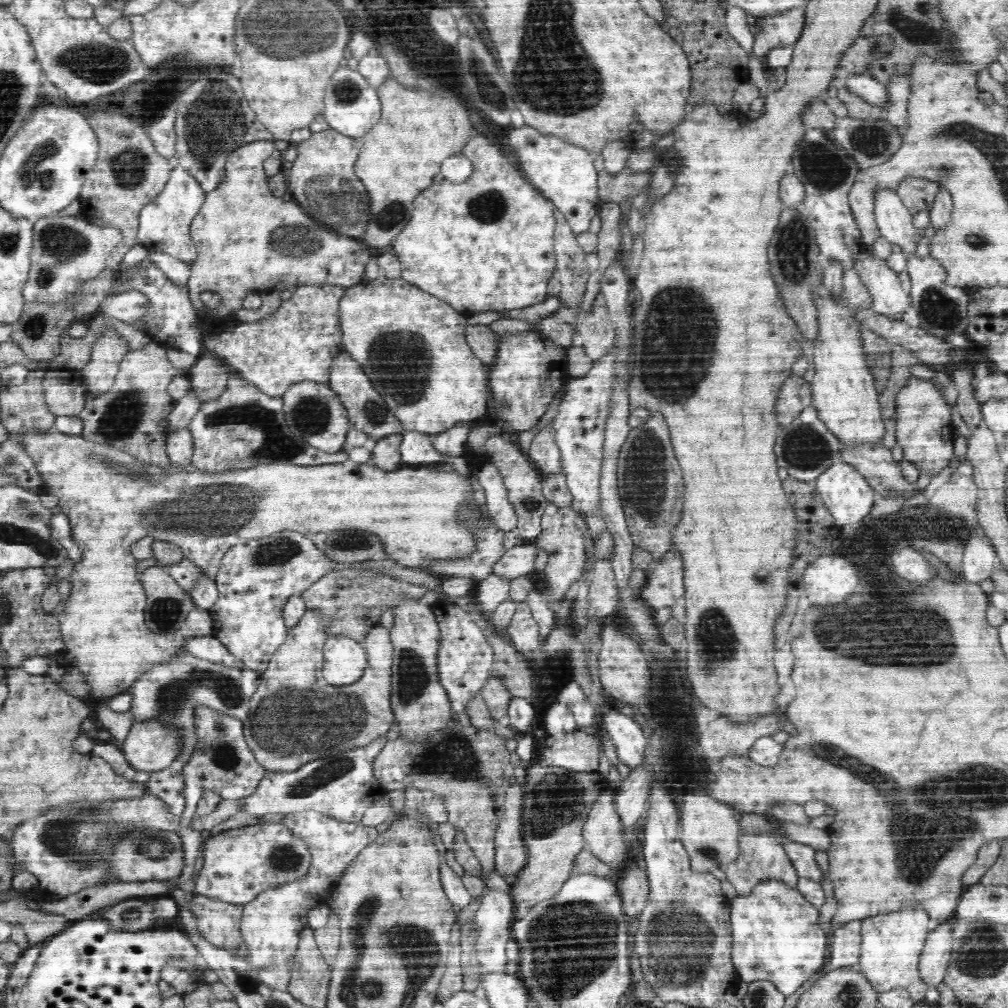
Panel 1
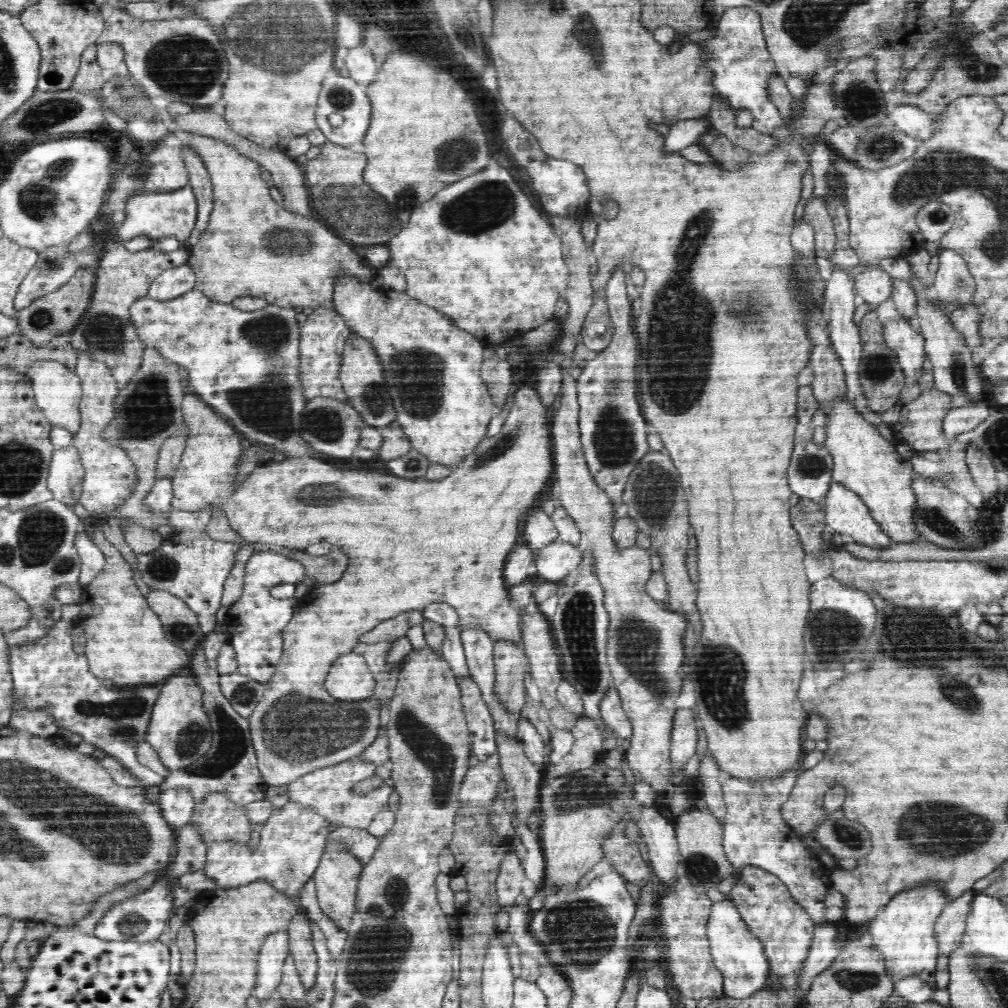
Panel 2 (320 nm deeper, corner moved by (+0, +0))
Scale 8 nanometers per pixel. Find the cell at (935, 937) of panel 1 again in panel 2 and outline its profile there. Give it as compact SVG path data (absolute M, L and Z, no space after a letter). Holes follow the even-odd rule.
M973 888L968 889L961 897L948 901L946 910L942 910L942 914L936 922L934 935L938 938L938 950L946 957L961 945L967 916L976 893Z

